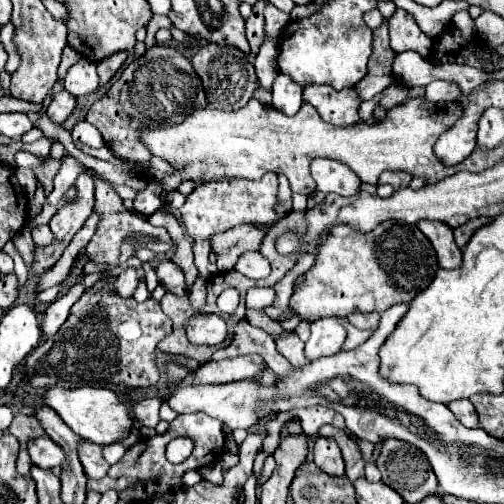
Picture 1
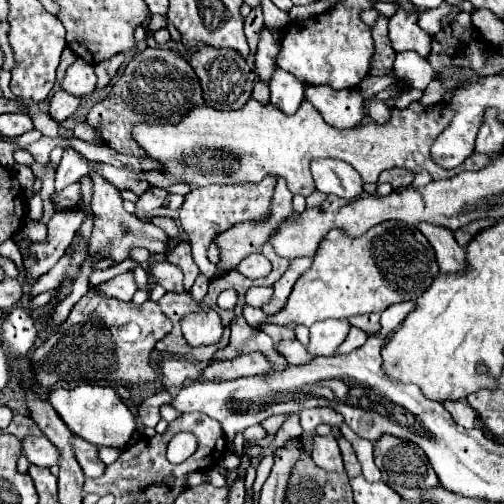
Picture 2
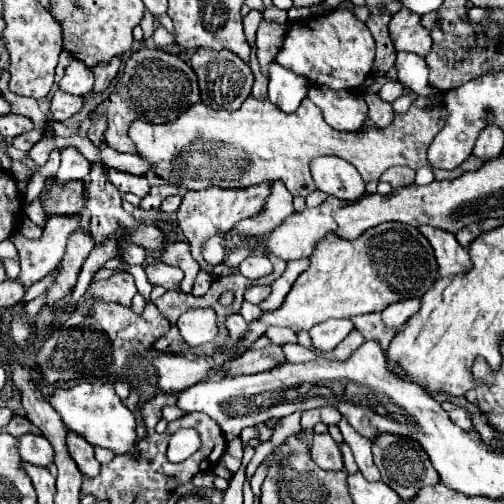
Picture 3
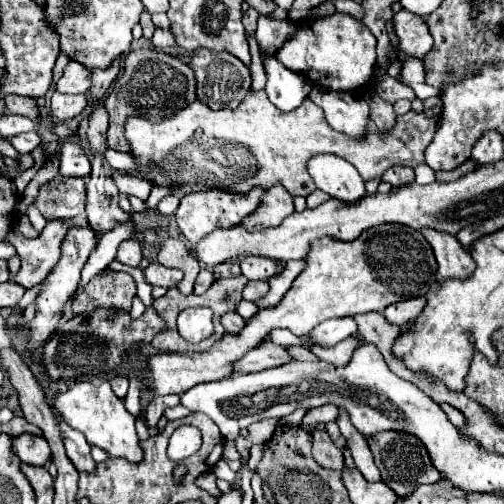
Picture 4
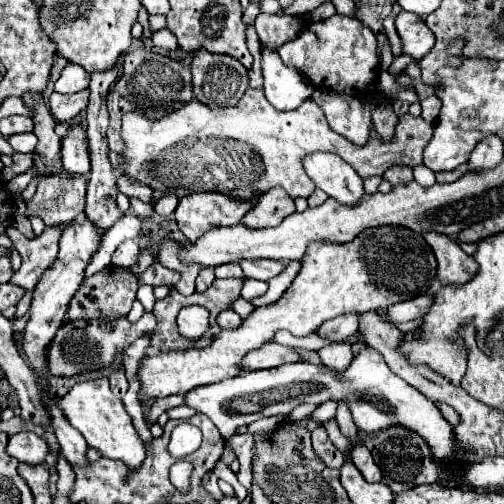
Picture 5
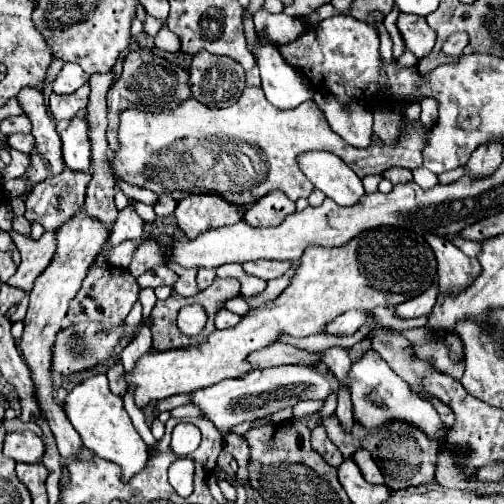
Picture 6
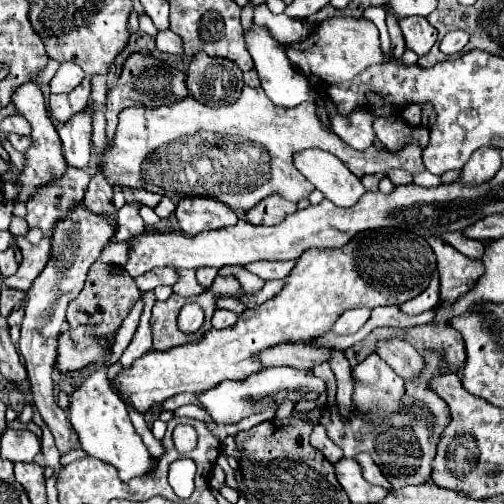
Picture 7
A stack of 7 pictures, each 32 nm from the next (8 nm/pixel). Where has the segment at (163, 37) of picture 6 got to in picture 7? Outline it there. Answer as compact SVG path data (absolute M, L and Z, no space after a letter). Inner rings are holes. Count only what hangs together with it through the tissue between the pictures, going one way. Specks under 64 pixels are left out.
M164 30L164 32L158 32L156 36L156 46L160 52L170 52L170 54L182 54L182 40L180 36L176 36L174 32L170 30Z

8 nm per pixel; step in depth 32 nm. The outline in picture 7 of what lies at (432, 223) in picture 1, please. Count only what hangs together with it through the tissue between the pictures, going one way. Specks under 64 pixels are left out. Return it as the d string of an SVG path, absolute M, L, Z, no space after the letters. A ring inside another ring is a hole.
M430 236L428 244L432 246L436 260L438 260L440 296L444 300L456 300L458 296L466 294L482 276L484 272L482 262L476 258L464 256L454 246L444 242L442 238Z

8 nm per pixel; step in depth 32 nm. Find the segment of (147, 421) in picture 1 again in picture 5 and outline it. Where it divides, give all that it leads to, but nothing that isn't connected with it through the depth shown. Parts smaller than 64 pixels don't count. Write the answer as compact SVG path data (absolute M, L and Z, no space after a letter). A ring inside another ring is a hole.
M168 396L168 398L160 398L160 400L154 400L154 404L150 406L150 412L148 412L148 422L150 424L156 424L158 416L162 412L166 412L168 408L174 408L174 406L180 406L184 402L182 396Z

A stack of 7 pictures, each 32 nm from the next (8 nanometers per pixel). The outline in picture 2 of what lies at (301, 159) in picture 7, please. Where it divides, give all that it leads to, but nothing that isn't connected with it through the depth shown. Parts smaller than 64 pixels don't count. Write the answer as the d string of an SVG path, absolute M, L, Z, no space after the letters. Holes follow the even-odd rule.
M336 158L312 160L312 178L316 188L324 194L336 194L342 198L354 198L362 192L362 178L346 162Z

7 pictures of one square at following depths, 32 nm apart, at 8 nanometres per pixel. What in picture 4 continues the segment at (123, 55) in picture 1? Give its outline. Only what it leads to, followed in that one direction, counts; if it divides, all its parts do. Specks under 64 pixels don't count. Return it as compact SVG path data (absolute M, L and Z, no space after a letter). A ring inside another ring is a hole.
M114 60L114 64L110 64L108 68L96 68L92 70L92 88L90 88L90 96L102 98L106 94L106 90L110 88L110 84L114 82L114 78L118 76L120 70L120 62Z

